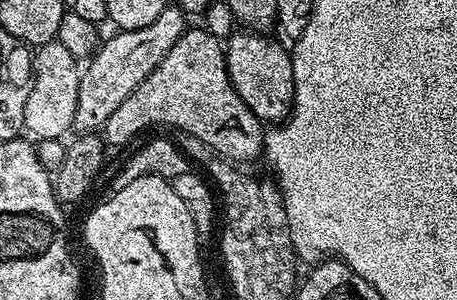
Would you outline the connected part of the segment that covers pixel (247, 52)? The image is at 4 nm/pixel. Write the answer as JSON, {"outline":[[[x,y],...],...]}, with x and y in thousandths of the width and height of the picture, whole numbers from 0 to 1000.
{"outline":[[[521,103],[492,140],[495,220],[499,250],[508,263],[508,290],[534,343],[562,383],[575,410],[615,410],[635,387],[635,363],[643,353],[643,197],[632,160],[626,163],[608,137],[589,137],[589,120],[565,103]]]}

